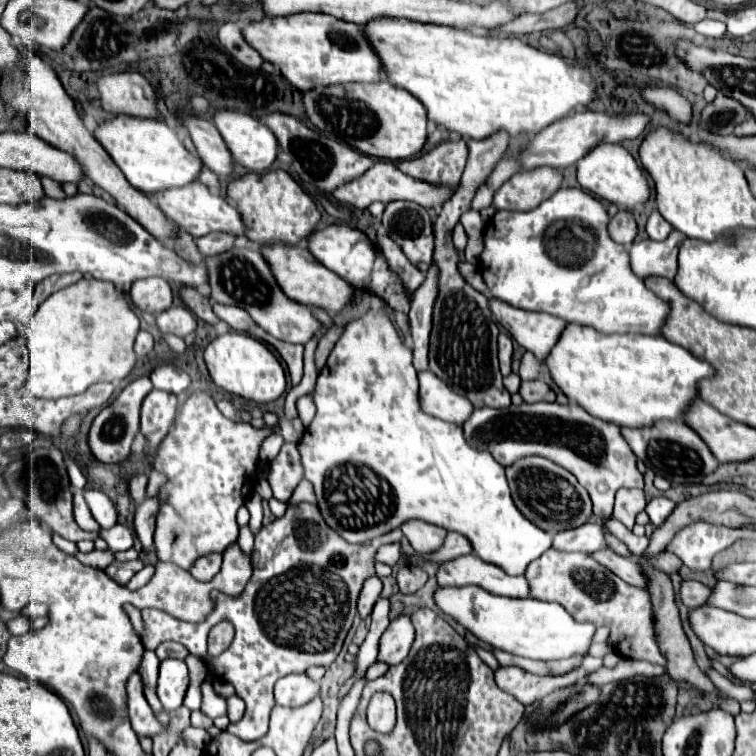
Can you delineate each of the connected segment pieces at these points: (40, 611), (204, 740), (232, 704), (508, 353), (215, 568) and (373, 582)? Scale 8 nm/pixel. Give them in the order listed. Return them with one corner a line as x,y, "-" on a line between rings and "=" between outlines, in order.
28,603
24,609
22,609
22,615
26,615
26,617
38,617
38,615
48,615
48,607
44,605
44,603
=
194,727
184,729
180,737
186,739
186,741
192,741
194,747
206,747
206,745
210,743
210,739
212,739
208,731
204,731
204,729
194,729
=
232,695
232,697
226,699
226,705
228,705
228,719
232,723
240,721
242,715
244,715
244,701
238,695
=
508,335
498,337
498,357
500,357
500,371
502,375
512,373
512,339
=
204,555
200,557
194,565
192,565
192,577
198,581
210,581
218,571
220,571
220,563
222,563
222,555
=
378,577
366,579
362,593
360,593
360,599
358,599
358,613
362,619
366,619
372,613
372,607
378,601
380,591
382,591
382,581

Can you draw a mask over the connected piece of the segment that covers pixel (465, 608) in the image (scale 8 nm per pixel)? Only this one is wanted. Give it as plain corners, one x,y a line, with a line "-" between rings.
438,587
434,591
434,603
456,623
466,627
480,641
494,649
508,651
512,655
528,659
566,659
572,655
586,655
590,639
596,631
592,623
576,623
564,607
558,603
536,601
536,599
512,599
492,595
482,587

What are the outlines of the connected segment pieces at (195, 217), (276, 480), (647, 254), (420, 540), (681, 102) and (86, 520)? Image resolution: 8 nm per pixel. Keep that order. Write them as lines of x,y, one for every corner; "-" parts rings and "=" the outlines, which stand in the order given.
200,181
182,185
182,187
172,187
172,189
164,189
156,193
156,203
160,207
160,211
172,219
180,229
188,231
192,237
202,237
208,235
212,231
224,231
224,233
234,233
238,237
244,235
244,223
240,213
220,195
212,195
208,191
206,185
202,185
=
284,443
278,457
270,461
270,473
268,483
272,487
272,493
278,501
288,503
292,497
292,491
302,481
304,469
300,463
300,453
294,443
=
672,231
668,239
664,241
642,241
634,243
630,247
630,259
632,259
632,271
644,279
648,275
658,275
666,279
674,279
678,263
678,249
688,237
680,231
=
420,519
406,521
402,525
402,533
410,541
414,551
420,553
420,555
436,551
436,547
440,547
440,543
444,541
444,535
446,535
444,529
430,525
426,521
420,521
=
644,87
640,93
646,103
664,111
672,121
678,121
682,125
692,123
692,103
684,95
680,95
676,89
672,89
672,87
=
82,493
74,495
74,521
86,531
98,532
100,530
100,526
93,518
92,513
88,511
88,505
86,505

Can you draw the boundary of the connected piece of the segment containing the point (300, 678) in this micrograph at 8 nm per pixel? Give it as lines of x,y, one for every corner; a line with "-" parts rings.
292,673
292,675
282,677
276,683
274,695
276,695
278,705
300,707
300,705
308,703
308,699
312,699
312,695
316,695
318,689
320,689
320,685
316,681
312,681
306,673

